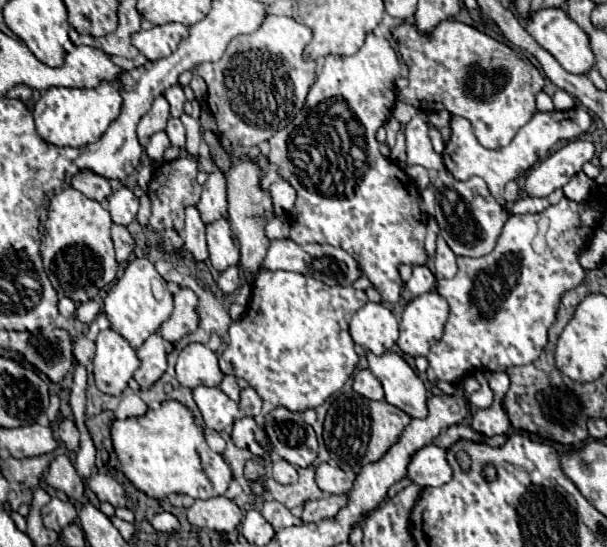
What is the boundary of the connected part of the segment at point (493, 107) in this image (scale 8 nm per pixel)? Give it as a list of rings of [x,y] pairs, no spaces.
[[[445,20],[433,34],[421,36],[415,26],[401,24],[395,28],[393,38],[399,42],[399,54],[409,66],[409,86],[399,90],[397,98],[413,106],[419,102],[427,110],[433,110],[433,104],[443,104],[451,114],[471,122],[477,140],[485,148],[509,146],[517,130],[537,112],[535,96],[545,84],[539,70],[525,56],[477,32],[477,28]]]

